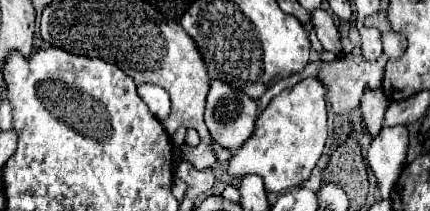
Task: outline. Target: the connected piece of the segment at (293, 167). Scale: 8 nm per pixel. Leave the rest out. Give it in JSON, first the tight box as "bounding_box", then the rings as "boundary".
{"bounding_box":[229,78,327,192],"boundary":[[[317,78],[297,82],[291,90],[281,92],[261,112],[249,140],[229,160],[229,174],[239,178],[259,174],[267,192],[285,192],[303,186],[317,166],[327,140],[327,102],[325,88]]]}

